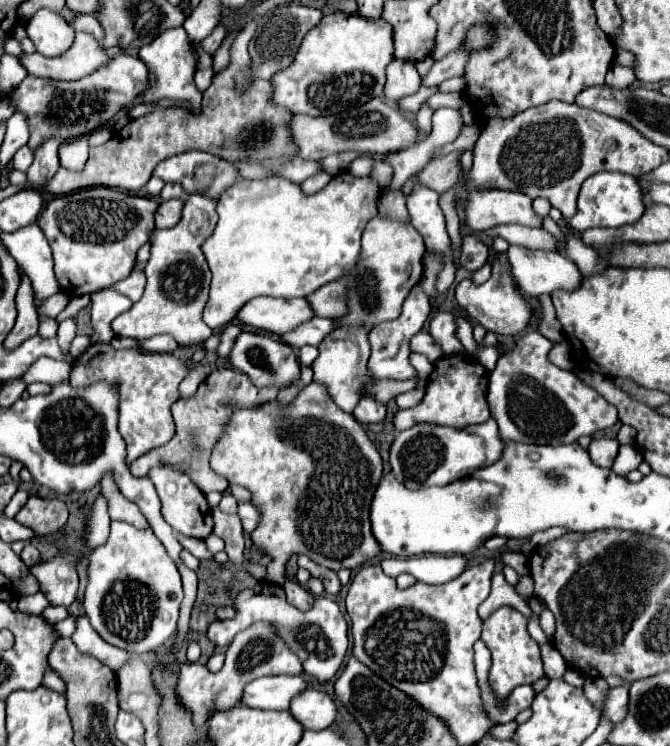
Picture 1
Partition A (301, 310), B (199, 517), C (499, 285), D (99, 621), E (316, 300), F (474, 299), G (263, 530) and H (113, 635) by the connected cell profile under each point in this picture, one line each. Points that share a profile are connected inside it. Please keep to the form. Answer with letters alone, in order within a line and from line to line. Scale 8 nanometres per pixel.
A
B
C F
D H
E
G

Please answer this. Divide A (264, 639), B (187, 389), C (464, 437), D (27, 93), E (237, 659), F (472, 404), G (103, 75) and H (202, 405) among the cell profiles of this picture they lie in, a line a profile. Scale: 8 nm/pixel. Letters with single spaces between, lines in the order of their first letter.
A E
B
C
D G
F
H

